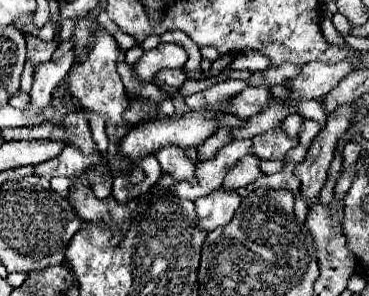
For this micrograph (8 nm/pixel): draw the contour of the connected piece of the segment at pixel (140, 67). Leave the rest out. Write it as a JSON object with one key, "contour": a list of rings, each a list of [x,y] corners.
{"contour":[[[159,44],[157,48],[145,52],[133,66],[133,74],[139,82],[153,82],[155,74],[163,68],[183,68],[187,62],[187,52],[177,44]]]}

